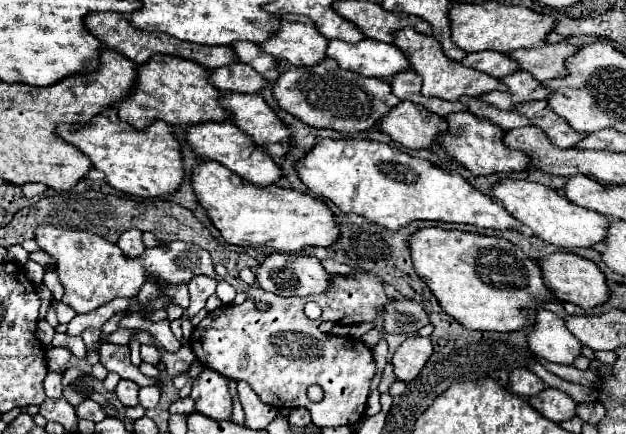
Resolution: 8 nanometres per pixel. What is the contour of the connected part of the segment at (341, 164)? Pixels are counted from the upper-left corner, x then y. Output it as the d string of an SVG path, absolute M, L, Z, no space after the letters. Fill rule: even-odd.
M327 138L295 168L311 192L331 200L341 212L355 212L389 230L399 230L415 220L471 224L493 230L519 230L521 226L497 200L479 192L461 174L445 172L429 160L409 156L389 144Z

